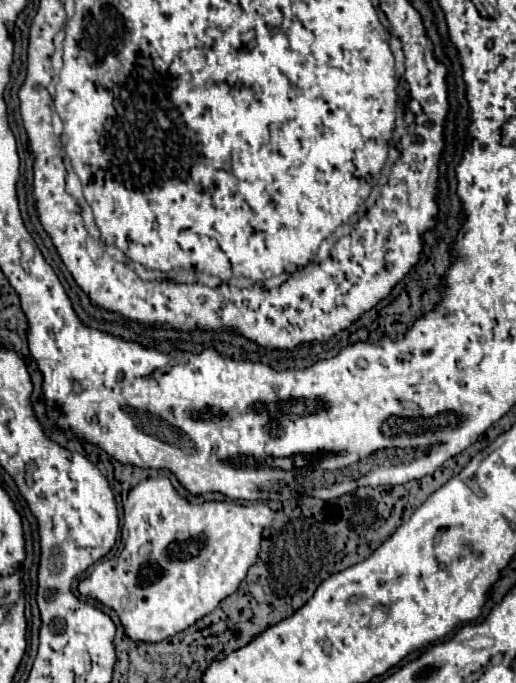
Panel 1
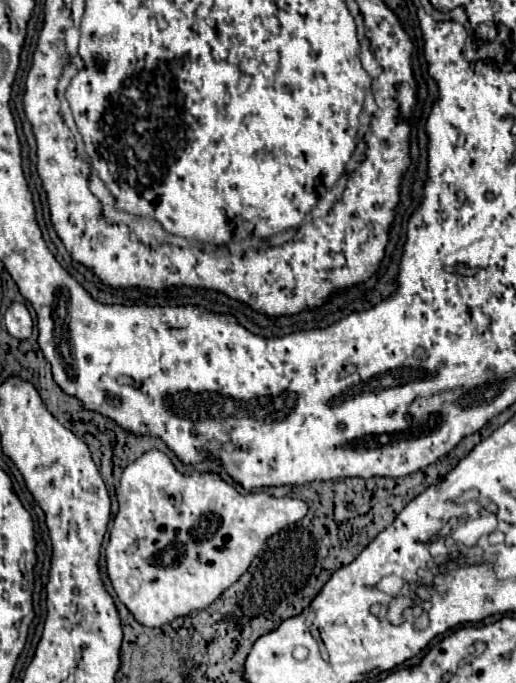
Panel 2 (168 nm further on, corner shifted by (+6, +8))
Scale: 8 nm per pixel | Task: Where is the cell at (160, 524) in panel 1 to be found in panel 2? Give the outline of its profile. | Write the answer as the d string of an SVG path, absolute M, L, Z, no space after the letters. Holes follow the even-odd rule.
M155 448L147 450L123 470L117 500L119 512L113 520L109 544L105 548L107 572L119 600L131 610L135 620L147 628L163 626L177 616L207 608L247 572L267 538L279 534L287 524L299 522L309 510L309 506L297 498L275 498L267 492L241 494L219 474L181 474L169 456Z

